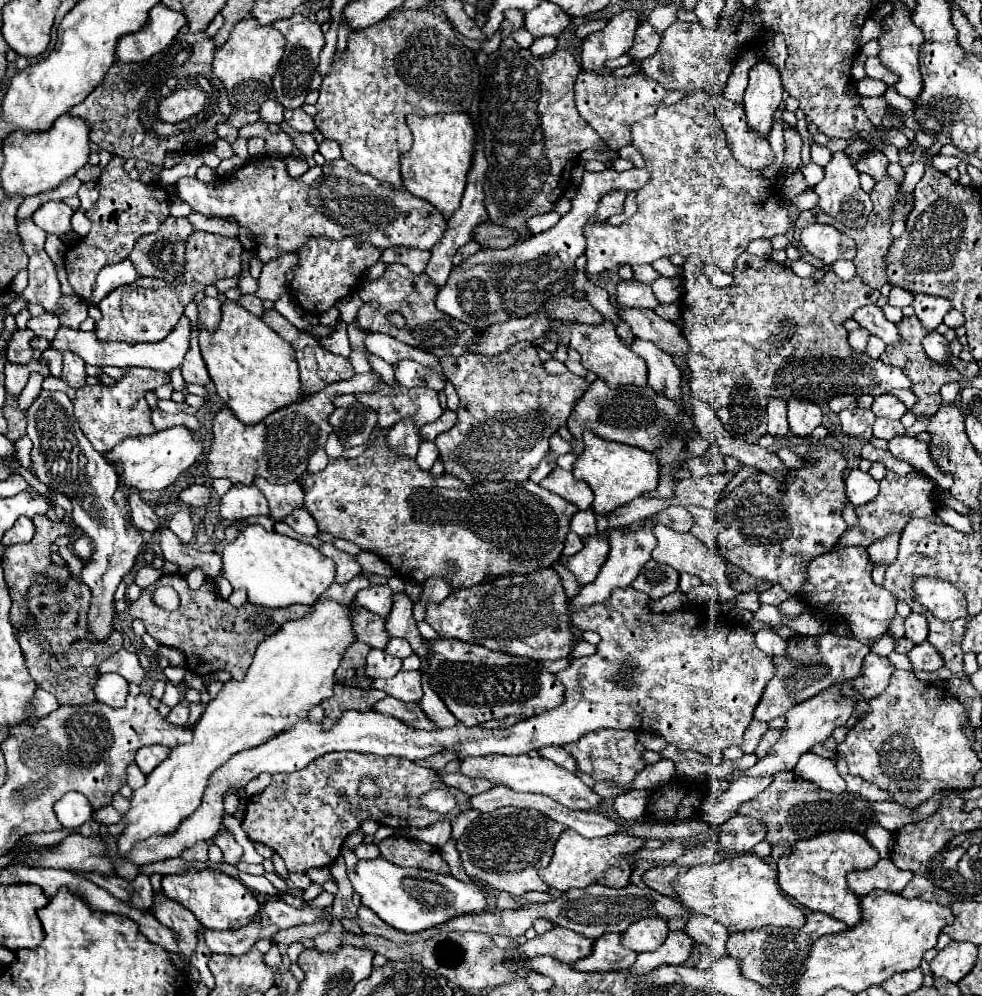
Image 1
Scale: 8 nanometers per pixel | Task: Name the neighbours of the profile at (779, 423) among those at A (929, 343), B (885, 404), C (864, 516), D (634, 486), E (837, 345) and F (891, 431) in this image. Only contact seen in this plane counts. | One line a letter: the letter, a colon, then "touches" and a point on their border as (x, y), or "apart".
A: apart
B: apart
C: apart
D: apart
E: touches (766, 408)
F: apart

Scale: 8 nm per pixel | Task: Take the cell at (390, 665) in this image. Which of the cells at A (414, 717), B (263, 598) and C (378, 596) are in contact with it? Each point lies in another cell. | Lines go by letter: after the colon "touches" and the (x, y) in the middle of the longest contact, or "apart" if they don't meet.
A: apart
B: apart
C: apart

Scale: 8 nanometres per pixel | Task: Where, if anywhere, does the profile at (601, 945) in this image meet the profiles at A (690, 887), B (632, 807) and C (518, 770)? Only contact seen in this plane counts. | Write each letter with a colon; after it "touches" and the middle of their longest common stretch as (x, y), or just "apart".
A: apart
B: apart
C: apart

